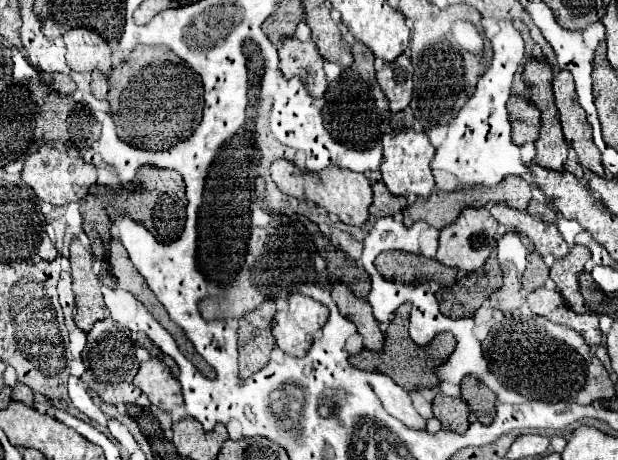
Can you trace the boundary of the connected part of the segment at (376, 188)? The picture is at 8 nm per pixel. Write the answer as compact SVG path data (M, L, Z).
M370 171L370 181L372 181L372 191L374 191L374 203L370 205L370 215L382 217L382 215L394 215L406 207L406 197L396 197L392 195L384 181L380 171Z

